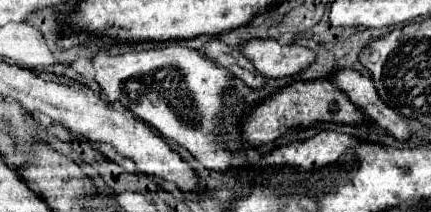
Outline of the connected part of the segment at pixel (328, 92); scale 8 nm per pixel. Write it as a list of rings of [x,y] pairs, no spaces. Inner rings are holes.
[[[314,80],[314,82],[296,82],[292,86],[282,88],[270,100],[256,106],[256,110],[246,118],[242,126],[242,136],[250,144],[268,144],[276,138],[282,138],[290,130],[302,126],[314,126],[318,122],[334,122],[334,124],[368,124],[370,118],[350,102],[350,98],[336,88],[328,80]]]

